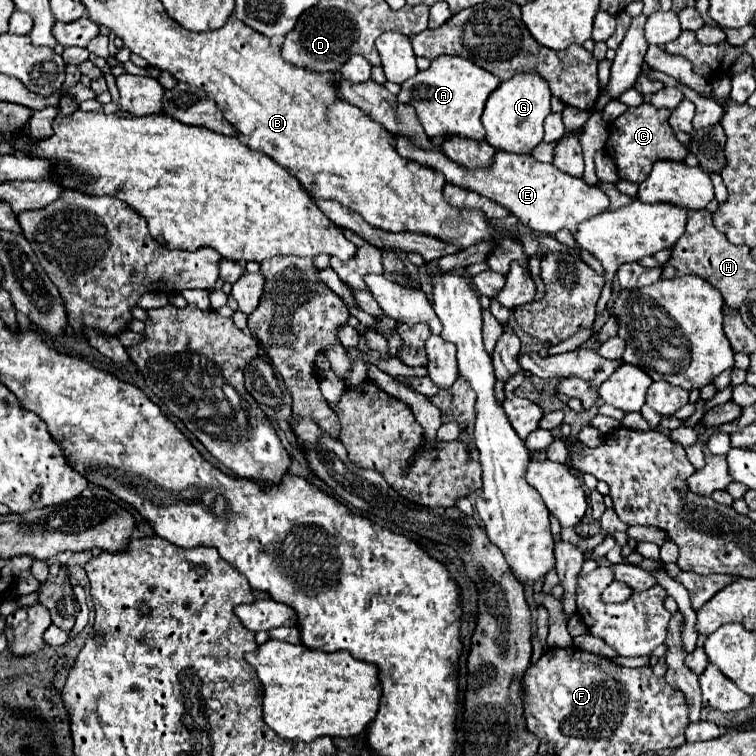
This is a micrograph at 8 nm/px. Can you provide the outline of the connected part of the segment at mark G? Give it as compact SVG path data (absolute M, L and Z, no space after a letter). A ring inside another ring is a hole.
M516 74L514 78L502 82L494 94L490 94L482 124L486 128L486 142L496 150L506 150L512 154L530 154L544 136L544 118L550 114L550 88L546 80L538 74Z

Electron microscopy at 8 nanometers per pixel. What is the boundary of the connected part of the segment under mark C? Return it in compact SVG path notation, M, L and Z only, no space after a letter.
M642 104L638 108L628 108L622 116L618 116L608 126L610 136L606 140L604 150L616 162L620 178L638 184L640 174L642 174L642 180L644 180L650 174L654 162L658 162L658 160L674 160L674 162L682 160L684 162L684 158L688 156L688 150L672 134L672 128L668 124L668 116L670 116L670 110L666 110L666 108Z

